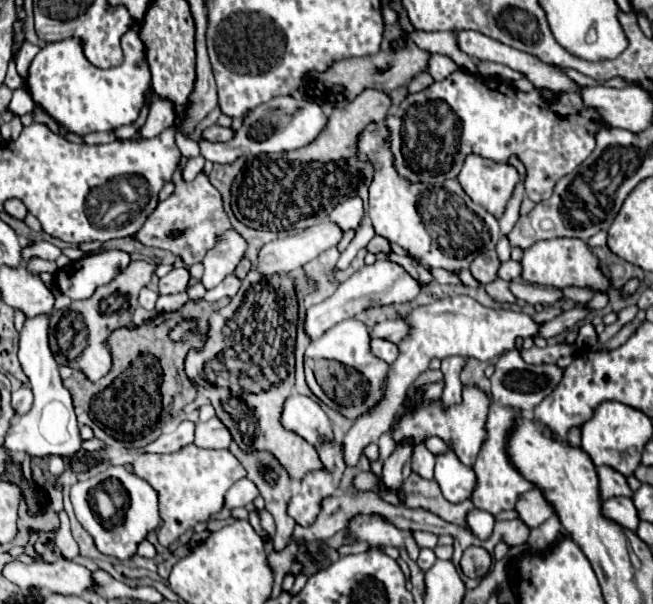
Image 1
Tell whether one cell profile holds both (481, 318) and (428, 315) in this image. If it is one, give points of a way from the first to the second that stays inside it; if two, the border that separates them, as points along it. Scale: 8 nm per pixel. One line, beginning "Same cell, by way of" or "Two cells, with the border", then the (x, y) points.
Same cell, by way of (455, 321)

